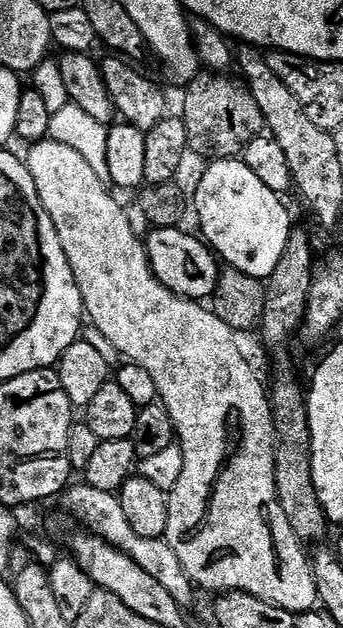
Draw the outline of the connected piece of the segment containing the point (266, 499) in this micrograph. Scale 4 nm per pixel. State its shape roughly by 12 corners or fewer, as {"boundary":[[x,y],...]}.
{"boundary":[[84,157],[24,159],[89,323],[184,454],[164,537],[199,589],[319,603],[267,385],[151,272]]}

